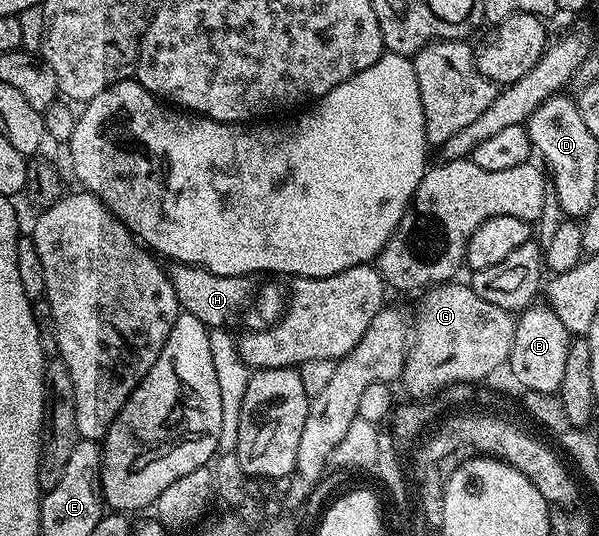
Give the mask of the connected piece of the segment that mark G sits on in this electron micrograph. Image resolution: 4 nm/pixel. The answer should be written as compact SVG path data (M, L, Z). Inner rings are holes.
M461 282L438 283L420 296L422 299L417 307L417 319L415 315L415 330L411 335L409 353L405 357L405 371L400 378L409 394L406 396L433 397L455 383L482 381L486 372L492 371L499 362L508 364L517 328L514 316L499 309L499 305L491 305L491 301L483 301L468 282Z

